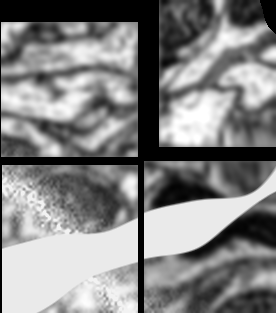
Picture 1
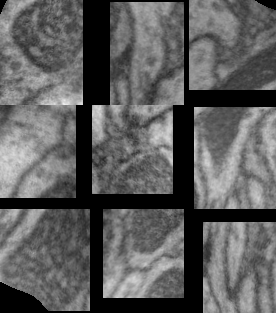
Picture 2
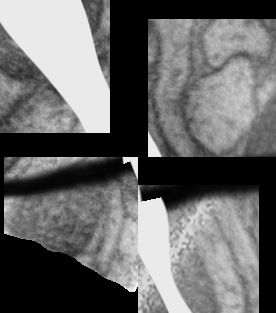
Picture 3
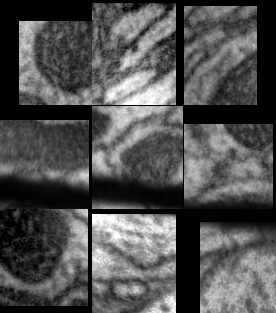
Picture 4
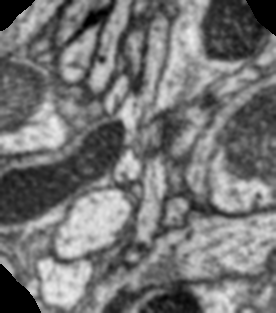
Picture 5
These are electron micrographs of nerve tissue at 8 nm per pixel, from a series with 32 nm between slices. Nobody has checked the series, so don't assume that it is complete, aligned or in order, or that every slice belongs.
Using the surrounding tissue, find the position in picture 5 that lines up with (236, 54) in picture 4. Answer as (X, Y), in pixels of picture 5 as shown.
(198, 2)

